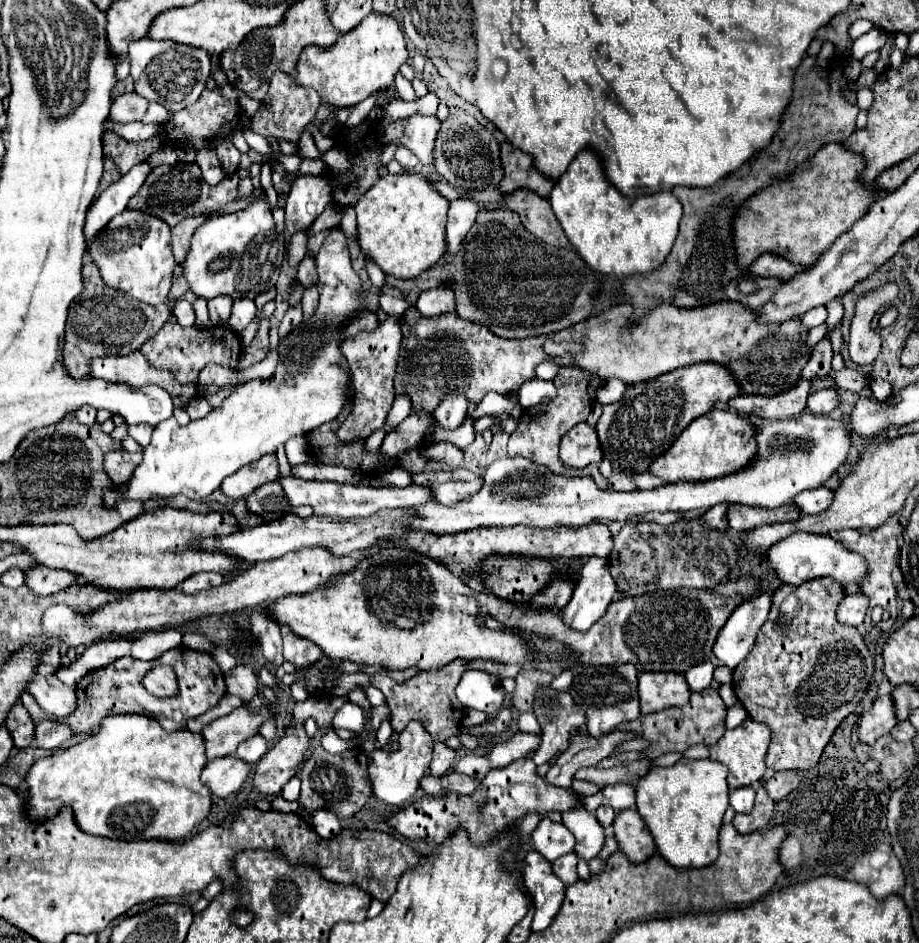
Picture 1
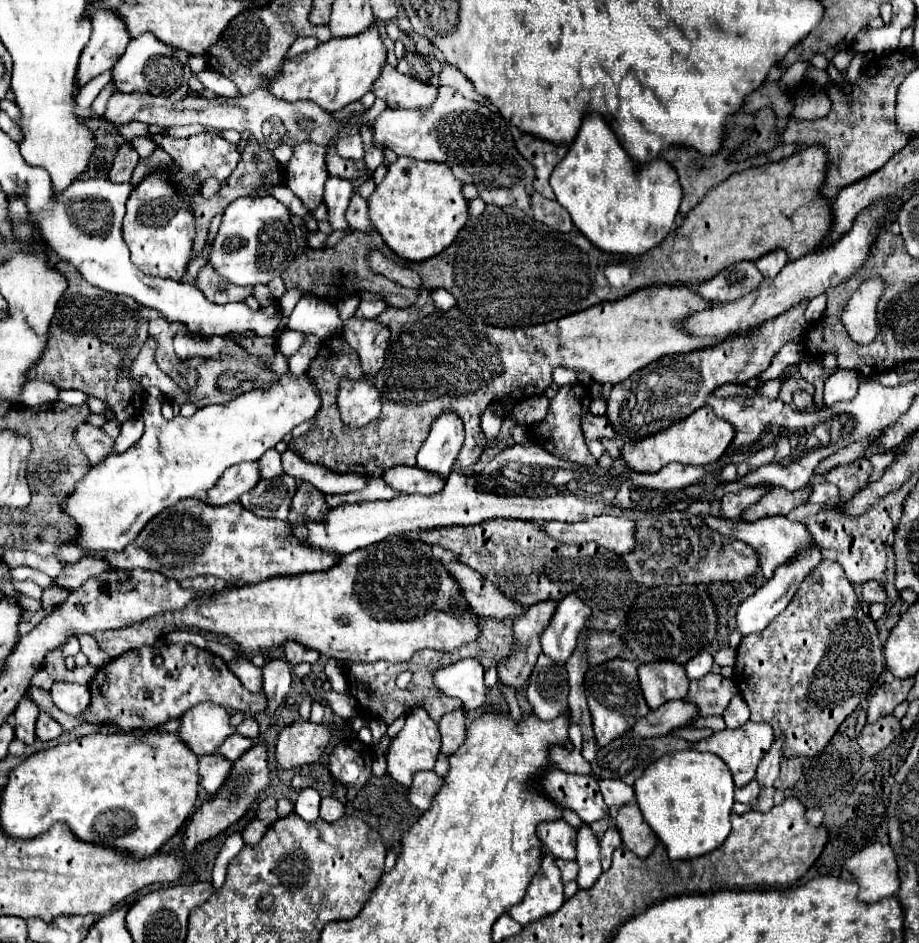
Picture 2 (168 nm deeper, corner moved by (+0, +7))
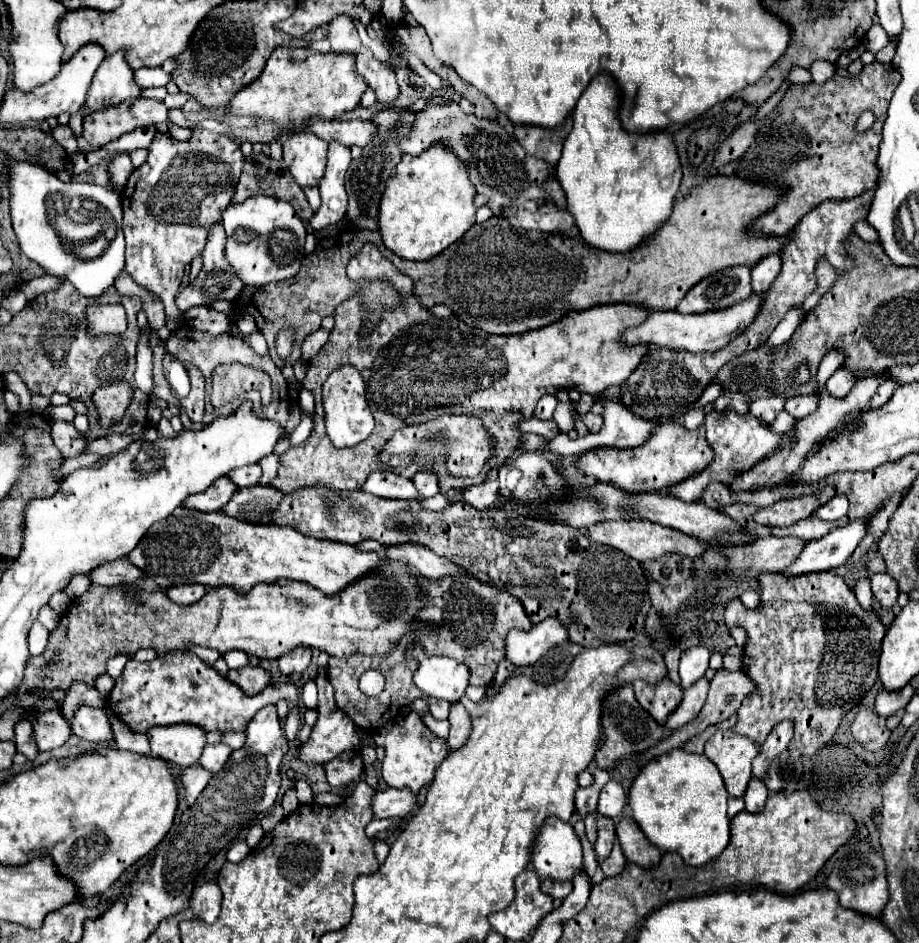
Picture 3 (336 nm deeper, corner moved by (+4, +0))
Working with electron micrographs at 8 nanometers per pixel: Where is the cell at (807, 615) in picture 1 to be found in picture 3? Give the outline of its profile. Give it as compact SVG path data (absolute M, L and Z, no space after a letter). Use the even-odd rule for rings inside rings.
M831 570L791 578L785 578L785 574L761 574L761 604L757 608L745 608L739 598L731 600L725 606L725 624L729 629L741 626L747 632L743 668L759 688L739 706L733 732L747 736L755 744L761 744L781 720L793 720L795 736L789 748L799 750L805 756L815 754L831 740L843 714L857 706L857 700L861 700L877 680L879 648L885 636L881 614L877 610L863 610L855 592Z

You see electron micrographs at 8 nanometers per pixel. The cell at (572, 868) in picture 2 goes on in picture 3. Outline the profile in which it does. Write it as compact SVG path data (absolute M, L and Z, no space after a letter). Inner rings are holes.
M543 880L543 882L541 882L541 890L543 890L545 894L549 894L551 898L559 898L559 900L563 900L563 898L569 896L569 892L571 892L571 882L569 882L569 880L567 880L567 882Z

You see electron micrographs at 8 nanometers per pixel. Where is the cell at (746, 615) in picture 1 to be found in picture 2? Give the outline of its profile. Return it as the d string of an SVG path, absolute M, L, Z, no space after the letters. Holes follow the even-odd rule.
M821 547L813 549L813 553L809 553L809 557L801 557L801 561L793 561L793 565L785 565L785 569L777 569L777 573L763 585L759 587L753 595L749 595L737 609L735 615L735 631L739 631L743 637L751 635L751 633L761 633L791 601L795 589L799 587L799 583L805 579L805 575L815 569L821 561Z

